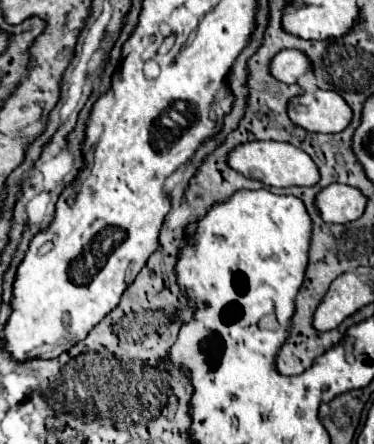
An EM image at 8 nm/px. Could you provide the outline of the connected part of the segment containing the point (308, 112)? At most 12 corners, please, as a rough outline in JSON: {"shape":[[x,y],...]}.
{"shape":[[336,91],[288,101],[296,127],[338,133],[352,109]]}

